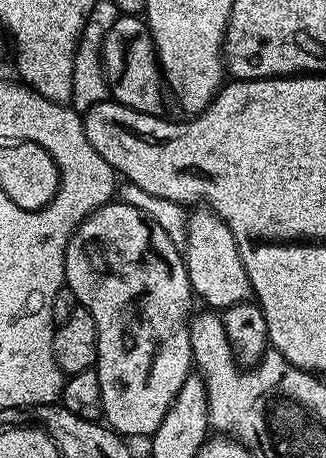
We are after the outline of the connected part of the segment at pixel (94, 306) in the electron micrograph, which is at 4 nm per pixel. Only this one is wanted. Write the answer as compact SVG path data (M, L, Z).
M110 202L93 211L67 242L65 284L75 294L78 305L95 318L95 367L99 374L99 390L103 394L101 414L104 423L122 438L152 437L159 422L163 422L163 414L167 414L173 404L175 394L179 394L179 386L183 386L193 368L189 318L195 297L182 249L173 245L166 231L143 210L122 202Z

